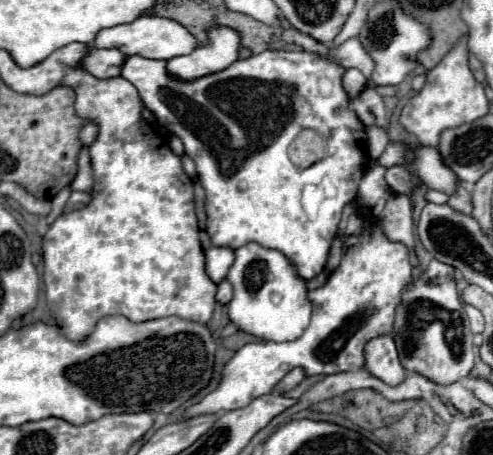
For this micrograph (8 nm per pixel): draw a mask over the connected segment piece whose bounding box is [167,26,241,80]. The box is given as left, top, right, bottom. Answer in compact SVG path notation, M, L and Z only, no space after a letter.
M213 26L207 34L207 44L197 46L191 54L171 58L169 74L181 80L195 80L205 74L221 72L239 60L241 34L229 26Z

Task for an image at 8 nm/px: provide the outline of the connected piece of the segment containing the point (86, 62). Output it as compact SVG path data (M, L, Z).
M91 48L89 54L83 58L83 66L87 72L91 72L97 78L113 78L121 74L125 58L127 56L121 54L121 50L117 48L111 48L111 50Z

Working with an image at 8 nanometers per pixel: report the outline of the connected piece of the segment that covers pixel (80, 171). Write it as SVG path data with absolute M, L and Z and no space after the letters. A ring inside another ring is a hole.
M83 146L79 152L79 158L77 158L77 174L75 174L75 180L71 182L71 190L91 192L91 186L93 186L93 176L91 176L89 150L87 150L87 146Z

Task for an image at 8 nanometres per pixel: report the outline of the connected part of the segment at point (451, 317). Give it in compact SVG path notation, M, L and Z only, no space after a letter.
M431 260L429 268L417 278L417 282L405 290L401 306L397 306L393 336L401 354L401 364L411 372L423 374L439 384L457 382L471 372L475 360L473 332L455 288L453 266Z

